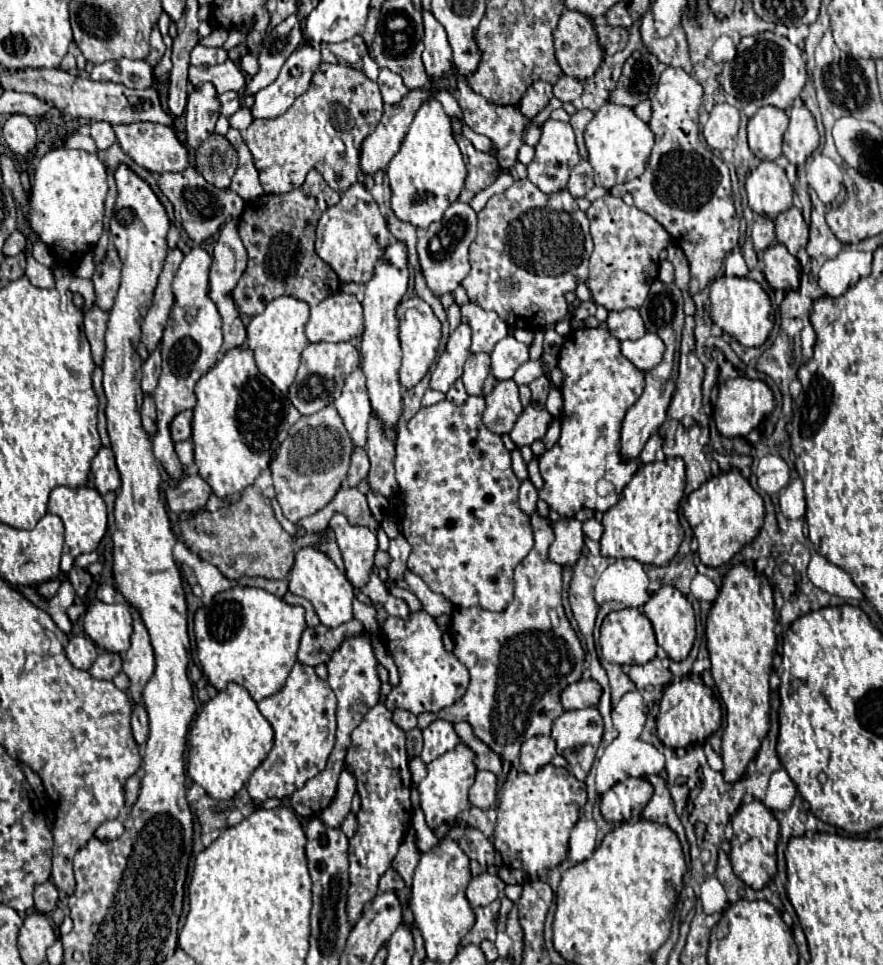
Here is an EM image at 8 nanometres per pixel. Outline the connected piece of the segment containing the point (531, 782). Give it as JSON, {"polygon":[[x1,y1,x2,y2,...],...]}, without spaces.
{"polygon":[[549,763,535,775,519,773,515,779,509,779,499,791,493,841,505,867,523,869,531,879,543,879,549,869,557,867,567,857,569,835,585,803,585,783,573,779,565,767]]}

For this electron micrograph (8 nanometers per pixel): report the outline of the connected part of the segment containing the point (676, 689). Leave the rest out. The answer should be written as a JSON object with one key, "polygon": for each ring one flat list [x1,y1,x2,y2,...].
{"polygon":[[685,677,675,683,667,683,663,689,661,711,657,717,657,735,667,747,689,747,705,743,705,739,715,733,721,725,721,703,713,697,713,691,705,683,695,683]]}

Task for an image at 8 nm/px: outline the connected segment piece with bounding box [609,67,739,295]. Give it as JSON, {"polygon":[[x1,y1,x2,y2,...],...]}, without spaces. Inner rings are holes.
{"polygon":[[667,67,659,79,657,93,651,97,651,121,647,123,649,129,655,135,655,147,649,159,649,167,645,173,629,183,615,185,609,193,615,197,621,197,627,205,635,205,637,209,651,215,663,229,671,235,673,243,679,247,685,247,685,255,691,267,691,281,689,281,689,293,695,295,703,291,717,271,721,269,725,253,729,253,733,247,737,247,739,241,739,217,735,213,733,205,733,191,729,181,729,169,727,165,715,157,707,147,699,141,699,107,703,99,703,87,685,71,677,67]]}

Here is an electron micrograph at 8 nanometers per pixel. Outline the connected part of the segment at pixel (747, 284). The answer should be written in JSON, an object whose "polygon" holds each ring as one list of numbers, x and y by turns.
{"polygon":[[719,277,711,283,711,321,745,347,759,347,773,329,773,305,765,289,749,277]]}

